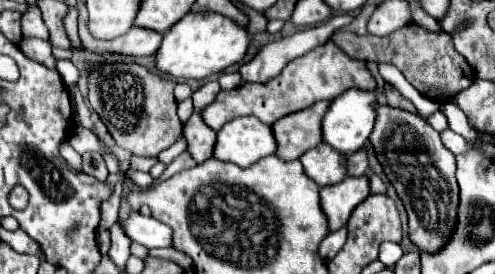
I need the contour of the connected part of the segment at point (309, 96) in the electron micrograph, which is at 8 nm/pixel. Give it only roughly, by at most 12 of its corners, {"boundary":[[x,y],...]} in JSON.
{"boundary":[[327,40],[267,84],[221,90],[201,118],[273,124],[349,88],[375,90],[363,60]]}

